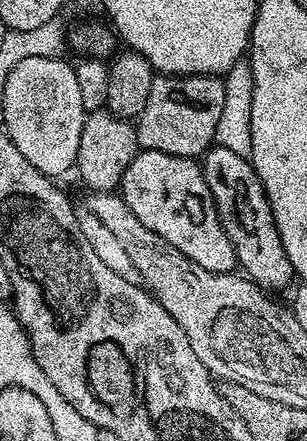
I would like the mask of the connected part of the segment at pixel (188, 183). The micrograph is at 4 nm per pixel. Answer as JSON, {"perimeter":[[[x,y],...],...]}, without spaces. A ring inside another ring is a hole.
{"perimeter":[[[138,150],[131,165],[127,165],[121,175],[119,194],[127,205],[131,205],[131,213],[135,213],[151,233],[159,233],[167,245],[175,245],[175,249],[195,261],[195,265],[224,275],[237,267],[235,249],[217,216],[211,189],[207,189],[207,181],[197,159]]]}

